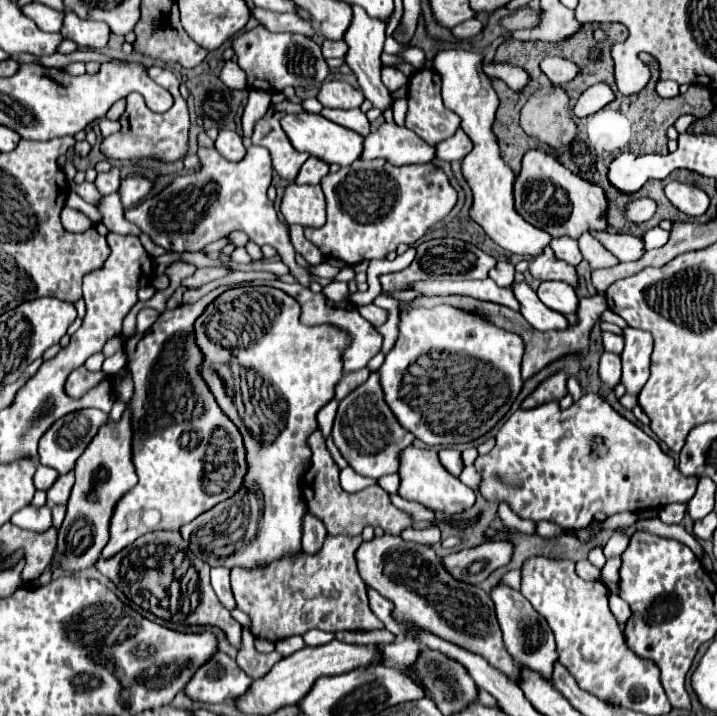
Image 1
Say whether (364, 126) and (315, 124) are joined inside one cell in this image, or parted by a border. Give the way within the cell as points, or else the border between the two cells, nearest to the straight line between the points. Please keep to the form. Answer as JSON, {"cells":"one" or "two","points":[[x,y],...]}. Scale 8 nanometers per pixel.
{"cells":"two","points":[[320,114],[322,117],[342,125],[342,127],[347,127],[365,138]]}

